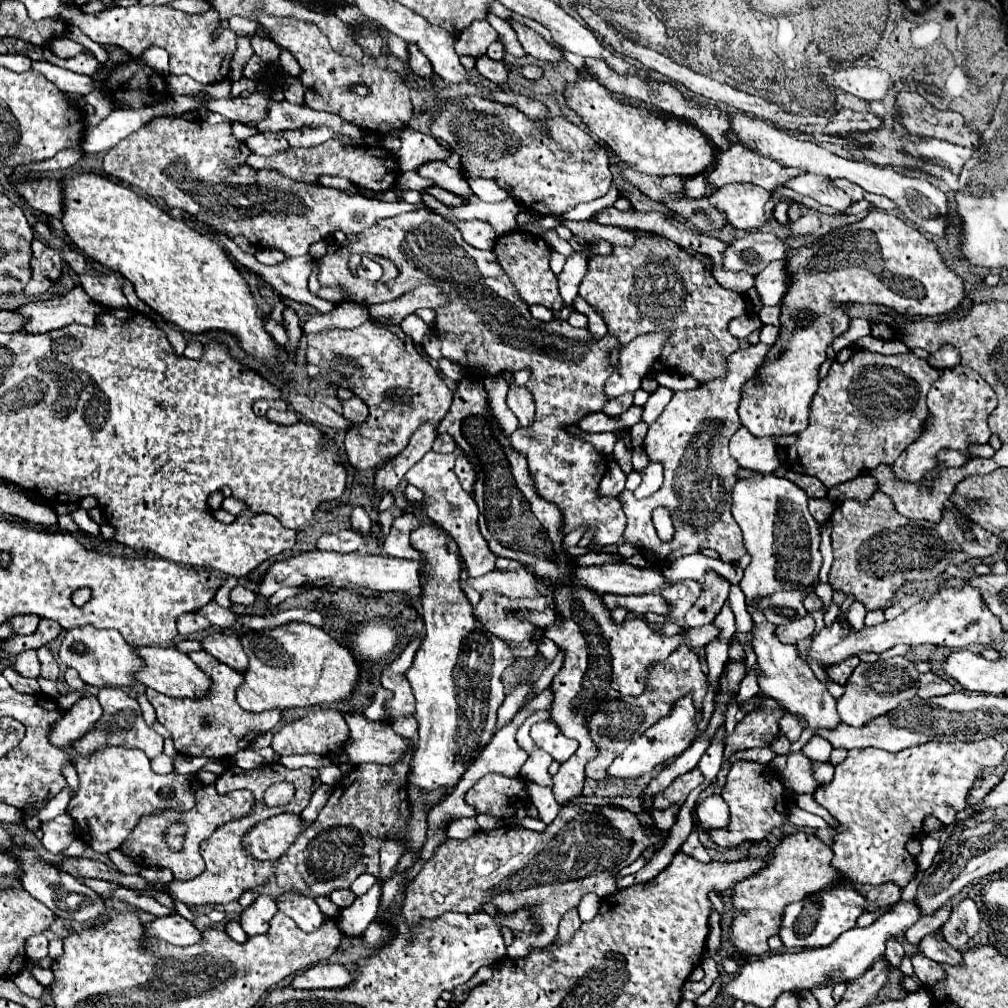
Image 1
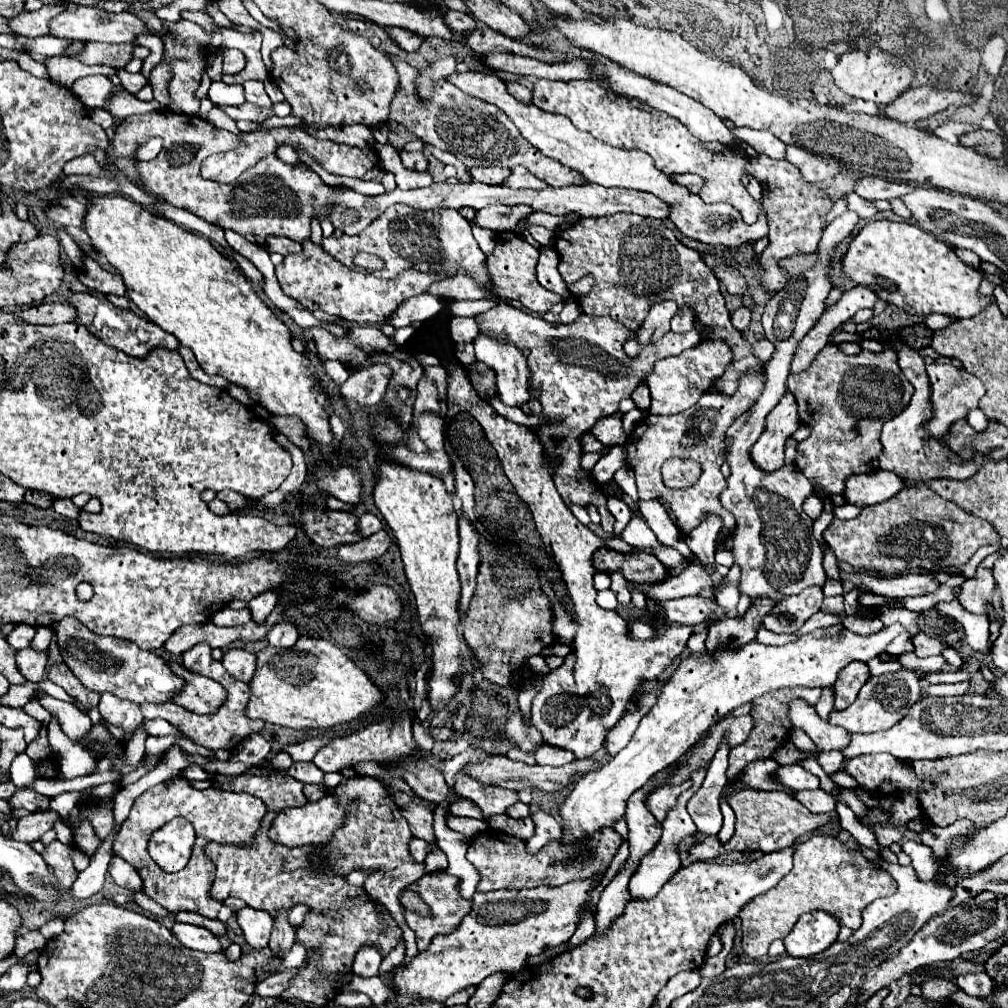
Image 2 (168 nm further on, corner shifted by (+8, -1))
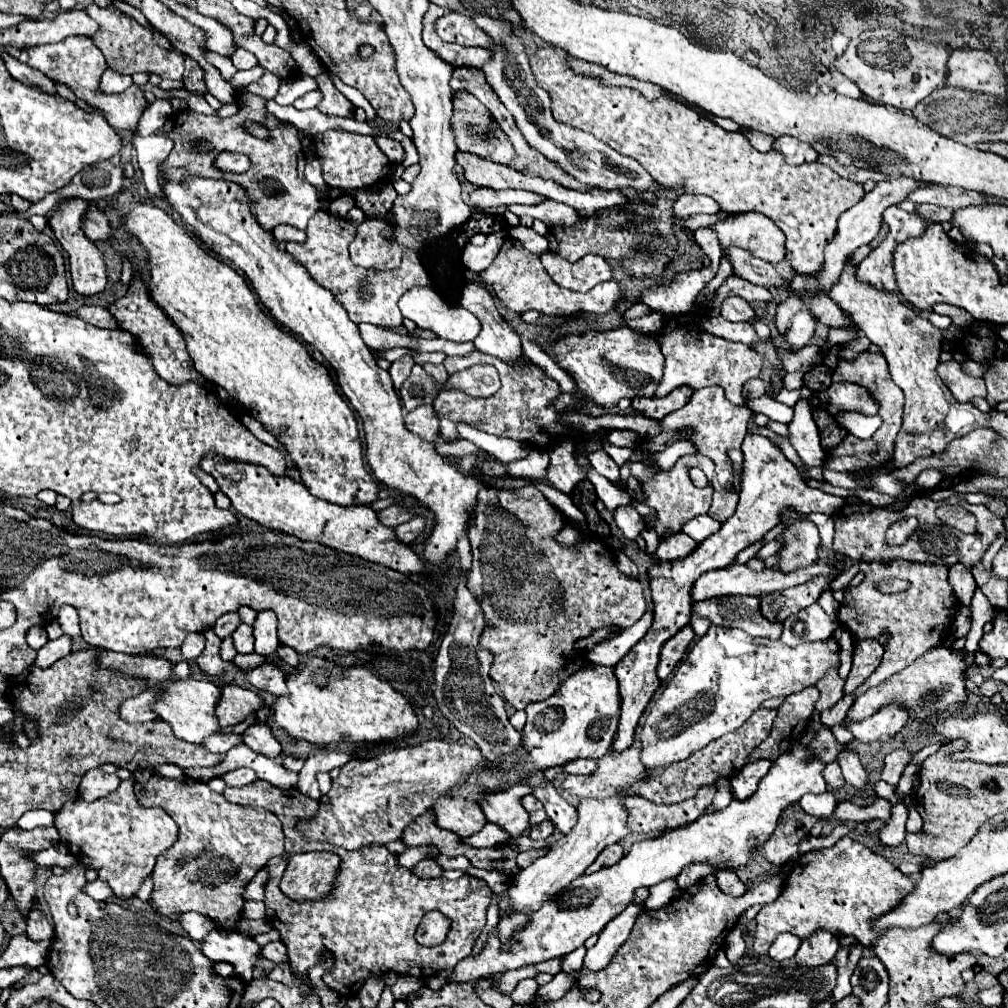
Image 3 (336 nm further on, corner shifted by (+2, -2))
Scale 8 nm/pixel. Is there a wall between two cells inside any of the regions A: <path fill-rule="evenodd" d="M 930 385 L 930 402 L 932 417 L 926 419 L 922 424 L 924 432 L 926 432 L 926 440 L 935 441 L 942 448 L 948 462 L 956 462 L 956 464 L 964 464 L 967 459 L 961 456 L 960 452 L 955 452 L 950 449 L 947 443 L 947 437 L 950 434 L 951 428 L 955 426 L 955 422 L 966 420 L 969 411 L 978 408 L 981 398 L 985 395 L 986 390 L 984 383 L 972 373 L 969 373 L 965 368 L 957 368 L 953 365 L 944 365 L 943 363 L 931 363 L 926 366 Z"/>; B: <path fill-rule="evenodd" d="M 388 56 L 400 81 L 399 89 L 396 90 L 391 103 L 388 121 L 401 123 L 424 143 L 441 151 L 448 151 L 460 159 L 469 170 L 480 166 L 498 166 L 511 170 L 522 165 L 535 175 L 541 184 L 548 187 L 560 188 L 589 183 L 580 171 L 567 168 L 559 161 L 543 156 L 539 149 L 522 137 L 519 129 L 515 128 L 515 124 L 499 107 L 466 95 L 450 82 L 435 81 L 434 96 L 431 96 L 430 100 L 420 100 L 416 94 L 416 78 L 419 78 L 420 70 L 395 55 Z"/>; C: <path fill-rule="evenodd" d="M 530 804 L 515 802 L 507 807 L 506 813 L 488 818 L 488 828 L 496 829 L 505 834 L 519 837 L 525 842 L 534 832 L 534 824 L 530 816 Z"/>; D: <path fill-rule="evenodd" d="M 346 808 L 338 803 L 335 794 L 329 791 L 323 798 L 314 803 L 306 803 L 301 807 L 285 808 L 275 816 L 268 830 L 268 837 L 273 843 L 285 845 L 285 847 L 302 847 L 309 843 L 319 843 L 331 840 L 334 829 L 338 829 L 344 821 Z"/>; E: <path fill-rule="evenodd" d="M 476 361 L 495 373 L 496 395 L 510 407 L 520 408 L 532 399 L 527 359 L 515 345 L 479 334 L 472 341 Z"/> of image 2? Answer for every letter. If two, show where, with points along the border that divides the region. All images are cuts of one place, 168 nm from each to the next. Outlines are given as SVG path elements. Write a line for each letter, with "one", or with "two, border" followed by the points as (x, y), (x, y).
A: one
B: one
C: two, border (505, 813), (514, 817), (530, 816)
D: one
E: one

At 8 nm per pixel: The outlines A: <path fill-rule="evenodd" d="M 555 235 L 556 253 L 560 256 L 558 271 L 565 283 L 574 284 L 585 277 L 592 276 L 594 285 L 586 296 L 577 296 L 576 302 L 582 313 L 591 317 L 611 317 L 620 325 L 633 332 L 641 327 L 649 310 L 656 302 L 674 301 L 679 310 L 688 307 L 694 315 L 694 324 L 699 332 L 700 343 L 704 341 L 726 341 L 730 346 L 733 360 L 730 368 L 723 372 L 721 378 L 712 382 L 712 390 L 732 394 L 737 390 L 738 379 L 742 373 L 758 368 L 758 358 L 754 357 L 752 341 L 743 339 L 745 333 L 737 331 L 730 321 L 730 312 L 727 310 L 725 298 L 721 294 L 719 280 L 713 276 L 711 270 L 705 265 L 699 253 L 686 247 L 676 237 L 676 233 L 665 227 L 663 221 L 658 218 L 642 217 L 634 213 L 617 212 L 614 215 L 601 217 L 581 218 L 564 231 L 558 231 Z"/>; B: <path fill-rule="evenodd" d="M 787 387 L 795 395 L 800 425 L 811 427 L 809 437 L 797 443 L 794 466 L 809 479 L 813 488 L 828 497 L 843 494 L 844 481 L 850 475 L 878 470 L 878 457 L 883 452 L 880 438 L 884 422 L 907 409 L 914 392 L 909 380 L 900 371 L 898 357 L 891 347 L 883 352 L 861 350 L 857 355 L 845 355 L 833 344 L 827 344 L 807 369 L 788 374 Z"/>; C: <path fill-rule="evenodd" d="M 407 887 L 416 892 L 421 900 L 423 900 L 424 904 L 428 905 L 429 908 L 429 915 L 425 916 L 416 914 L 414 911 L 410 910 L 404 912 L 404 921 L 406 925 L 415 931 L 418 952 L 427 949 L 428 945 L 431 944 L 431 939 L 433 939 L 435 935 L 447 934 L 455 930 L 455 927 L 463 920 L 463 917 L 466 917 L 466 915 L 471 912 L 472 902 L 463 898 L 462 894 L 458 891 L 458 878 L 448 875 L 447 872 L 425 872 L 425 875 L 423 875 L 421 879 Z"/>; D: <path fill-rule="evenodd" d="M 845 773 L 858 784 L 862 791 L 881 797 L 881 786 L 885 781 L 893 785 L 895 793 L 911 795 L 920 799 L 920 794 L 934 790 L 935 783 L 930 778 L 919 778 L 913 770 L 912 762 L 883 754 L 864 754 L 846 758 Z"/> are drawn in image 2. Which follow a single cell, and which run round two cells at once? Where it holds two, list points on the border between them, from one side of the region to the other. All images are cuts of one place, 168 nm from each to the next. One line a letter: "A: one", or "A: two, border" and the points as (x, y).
A: one
B: one
C: one
D: one

